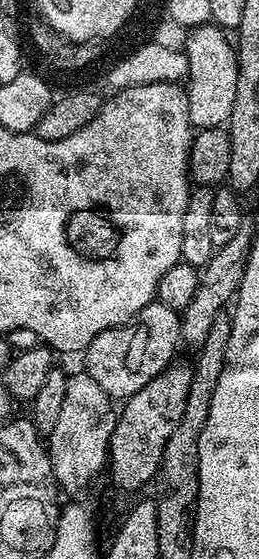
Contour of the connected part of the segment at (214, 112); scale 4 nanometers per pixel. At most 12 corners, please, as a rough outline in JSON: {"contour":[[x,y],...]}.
{"contour":[[214,24],[185,45],[192,127],[223,128],[237,100],[237,56]]}

